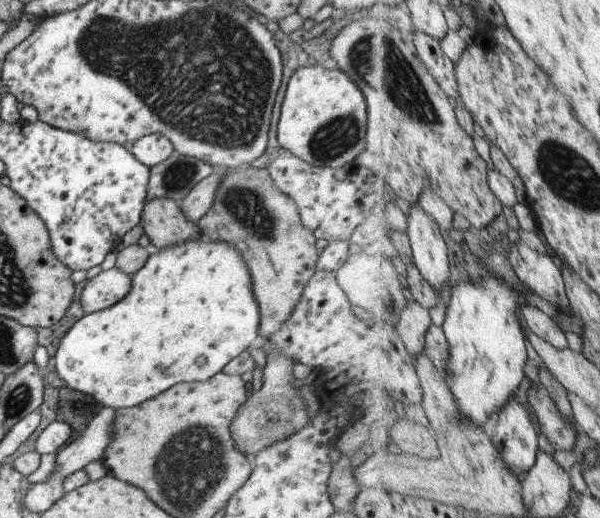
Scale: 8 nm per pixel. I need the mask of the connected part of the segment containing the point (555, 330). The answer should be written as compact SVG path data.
M525 303L521 317L531 331L537 333L547 343L550 343L557 349L569 349L565 333L563 333L561 327L547 313L543 313L537 307Z

